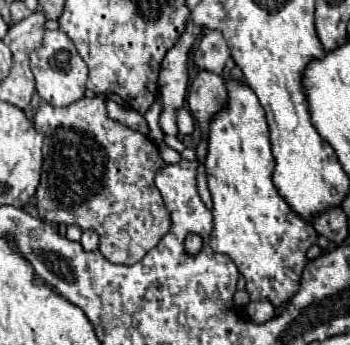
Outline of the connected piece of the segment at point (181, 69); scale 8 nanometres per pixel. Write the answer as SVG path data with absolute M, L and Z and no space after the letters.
M187 24L185 34L177 40L175 48L167 52L161 64L159 74L159 100L163 104L163 114L159 120L159 126L165 134L177 136L177 122L175 122L175 110L183 106L185 90L187 90L187 60L189 50L195 42L195 38L201 34L201 28L195 24Z

